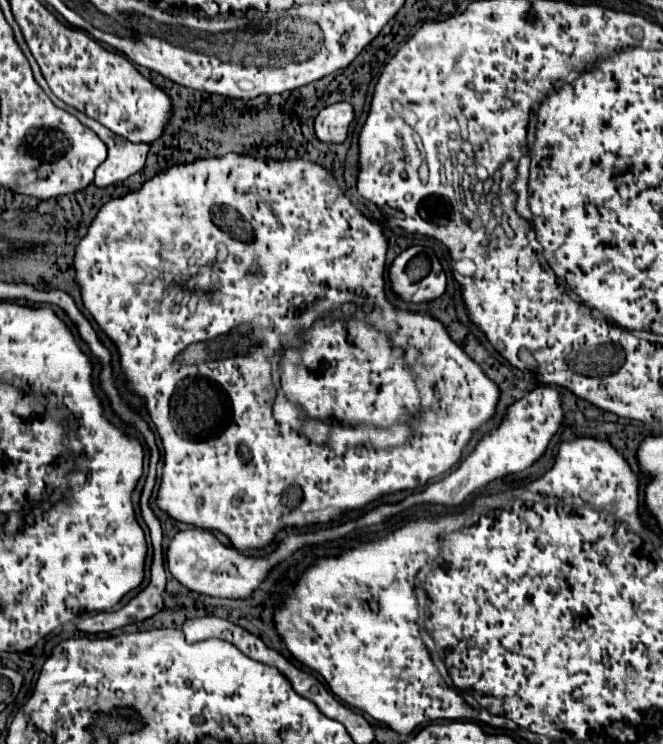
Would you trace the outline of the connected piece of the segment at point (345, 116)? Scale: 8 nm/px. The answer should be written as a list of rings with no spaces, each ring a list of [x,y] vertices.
[[[346,102],[332,104],[314,118],[314,134],[320,142],[334,144],[334,142],[344,142],[348,134],[348,126],[354,118],[354,110]]]

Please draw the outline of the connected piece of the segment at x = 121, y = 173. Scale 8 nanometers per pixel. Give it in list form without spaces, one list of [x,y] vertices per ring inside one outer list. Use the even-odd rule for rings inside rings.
[[[80,116],[80,122],[86,124],[88,128],[92,128],[96,132],[96,136],[108,148],[108,158],[96,170],[94,184],[98,188],[106,188],[110,184],[122,182],[128,176],[132,176],[132,174],[136,174],[136,172],[140,172],[144,168],[146,154],[148,154],[148,144],[128,142],[122,136],[114,134],[112,130],[108,130],[108,128],[96,124],[96,122],[90,122],[84,116]]]

